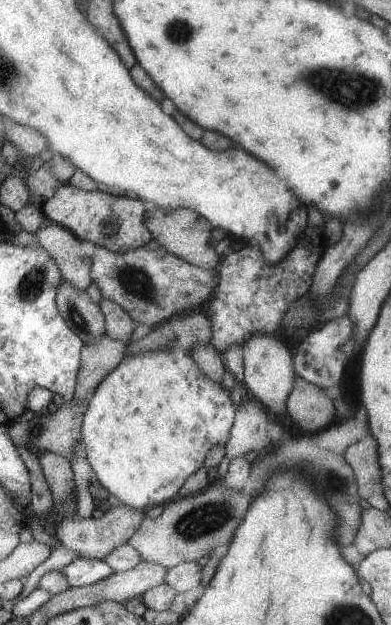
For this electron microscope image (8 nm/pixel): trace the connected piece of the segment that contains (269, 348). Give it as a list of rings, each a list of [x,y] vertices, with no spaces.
[[[250,335],[240,345],[243,358],[243,378],[240,384],[245,385],[248,396],[260,403],[270,416],[284,412],[285,400],[295,377],[292,355],[286,344],[272,336]]]

